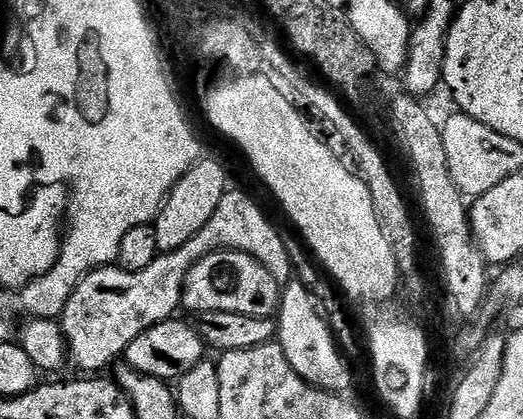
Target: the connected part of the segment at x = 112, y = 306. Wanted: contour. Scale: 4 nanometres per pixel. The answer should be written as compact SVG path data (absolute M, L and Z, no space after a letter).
M229 191L221 199L213 219L197 231L197 235L185 247L175 249L172 253L165 253L159 256L151 266L140 273L126 273L118 267L100 267L92 269L78 285L75 286L74 293L67 298L67 304L61 314L61 324L63 326L63 336L67 338L67 347L70 360L75 361L79 369L84 369L84 374L95 375L98 369L103 369L106 365L111 365L115 360L122 358L127 352L129 343L142 335L145 329L152 329L162 321L172 320L176 316L175 312L180 312L183 299L183 284L190 271L202 257L208 253L216 251L238 251L247 253L250 257L256 257L261 265L269 271L269 275L280 283L287 283L292 280L291 257L287 254L287 249L283 246L283 237L271 226L271 221L259 210L259 205L251 197L246 197L243 193Z

